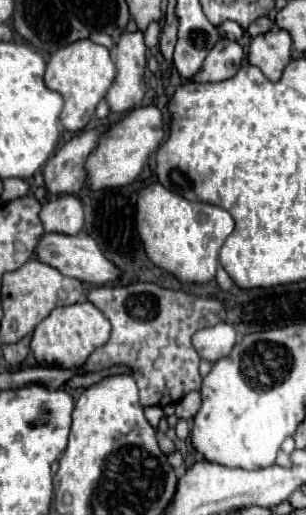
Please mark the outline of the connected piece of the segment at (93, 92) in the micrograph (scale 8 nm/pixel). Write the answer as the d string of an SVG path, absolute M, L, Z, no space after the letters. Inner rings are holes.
M77 40L75 44L59 48L57 52L51 54L45 72L45 84L53 92L59 92L65 100L63 112L59 116L65 130L79 132L87 126L87 122L95 114L99 100L107 94L109 86L113 84L113 78L115 78L115 64L109 56L109 50L91 40Z

